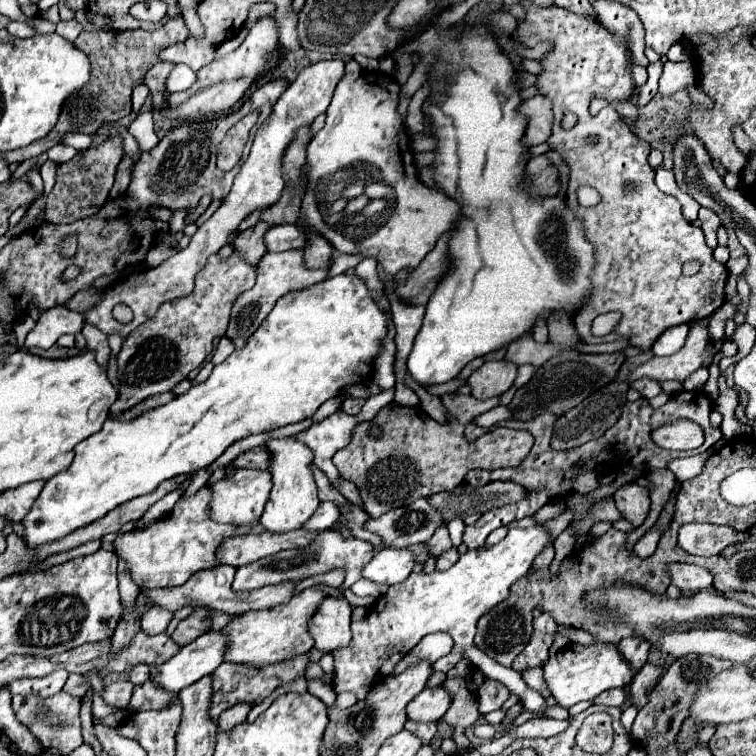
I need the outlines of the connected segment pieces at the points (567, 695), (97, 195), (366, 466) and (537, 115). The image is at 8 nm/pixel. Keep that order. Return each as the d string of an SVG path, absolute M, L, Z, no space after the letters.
M568 644L560 648L544 664L544 680L556 698L558 706L570 708L582 700L594 700L598 694L610 688L624 688L632 682L636 670L618 654L616 644L596 644L596 646L576 646Z
M108 138L102 146L78 152L72 160L60 164L56 172L56 184L46 200L46 220L52 224L70 224L74 220L98 214L114 184L114 172L122 154L122 140Z
M444 394L442 402L448 408L446 424L438 424L432 418L428 420L420 408L404 408L392 402L384 406L374 420L362 422L354 428L352 442L334 454L334 464L342 478L352 480L358 486L364 510L372 518L378 518L392 508L408 506L418 498L428 498L442 490L454 490L462 484L468 470L518 466L534 444L534 438L528 432L496 428L494 432L476 438L476 442L470 442L464 436L464 424L496 406L498 400L500 396L476 400L474 396L464 394Z
M538 94L538 96L524 100L522 106L518 108L518 112L528 118L528 126L526 126L522 144L534 146L534 144L546 142L552 132L552 120L554 120L552 102L546 96Z

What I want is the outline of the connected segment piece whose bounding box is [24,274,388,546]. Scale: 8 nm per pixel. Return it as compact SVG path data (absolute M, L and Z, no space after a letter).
M338 274L306 290L282 296L266 316L266 322L246 340L246 346L242 346L242 350L236 348L222 364L216 364L206 382L192 386L186 394L176 396L172 402L136 420L120 422L108 418L100 432L82 440L74 448L76 456L70 468L46 482L32 510L26 514L24 540L36 546L64 538L72 530L102 518L122 502L156 490L158 484L168 478L194 474L210 466L240 438L312 418L326 400L336 398L344 388L370 380L370 376L366 376L366 366L370 368L378 358L386 334L388 312L376 304L368 286L358 276Z

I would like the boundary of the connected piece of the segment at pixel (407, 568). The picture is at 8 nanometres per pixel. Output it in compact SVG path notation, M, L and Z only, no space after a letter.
M384 548L374 554L374 558L364 566L362 576L372 582L382 584L400 584L404 582L416 564L416 556L408 548Z

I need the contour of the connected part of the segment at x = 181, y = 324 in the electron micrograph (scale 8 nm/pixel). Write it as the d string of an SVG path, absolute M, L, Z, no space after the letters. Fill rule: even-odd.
M234 252L228 260L222 260L220 254L212 254L206 266L196 274L196 286L188 296L164 302L150 320L130 332L118 352L120 394L110 408L110 416L116 418L148 396L170 392L178 382L186 380L188 374L212 352L214 338L226 334L230 310L234 306L232 302L254 286L256 272L256 266L250 266L238 256L238 252Z

